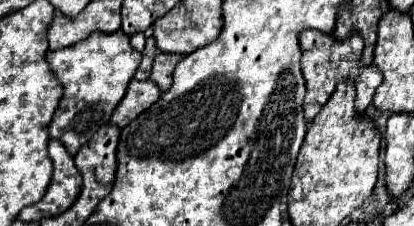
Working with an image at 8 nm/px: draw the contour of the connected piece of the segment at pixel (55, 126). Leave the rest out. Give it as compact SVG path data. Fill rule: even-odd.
M116 30L112 34L94 32L70 48L48 52L46 60L56 78L64 84L64 96L50 122L50 138L60 140L74 156L98 128L108 124L114 108L126 94L126 88L140 66L142 54L130 46L130 36ZM84 96L98 96L98 102L90 104L84 100Z

